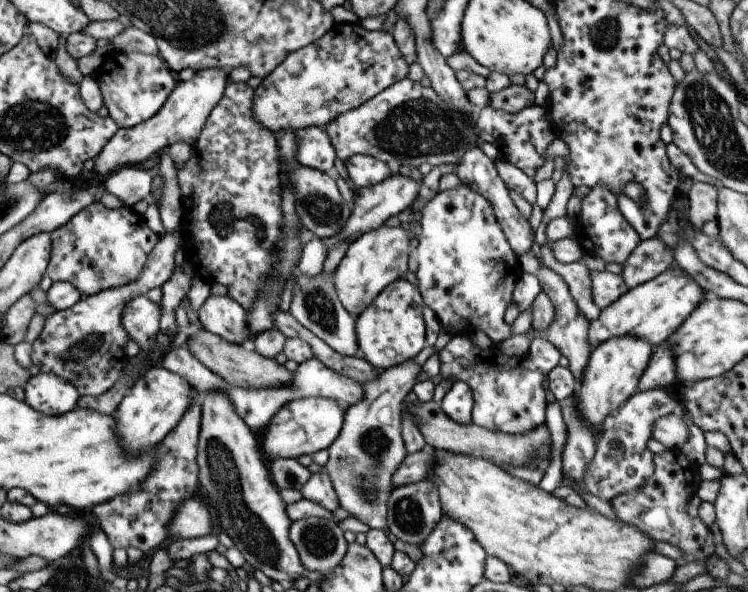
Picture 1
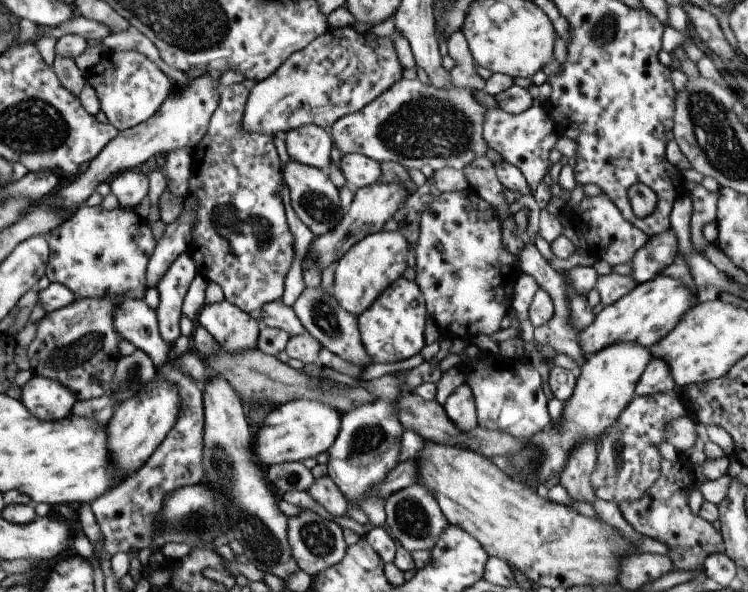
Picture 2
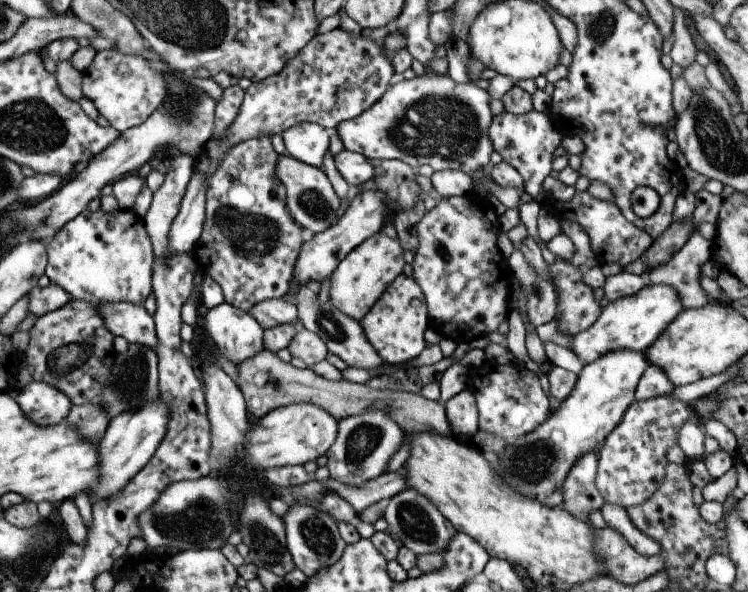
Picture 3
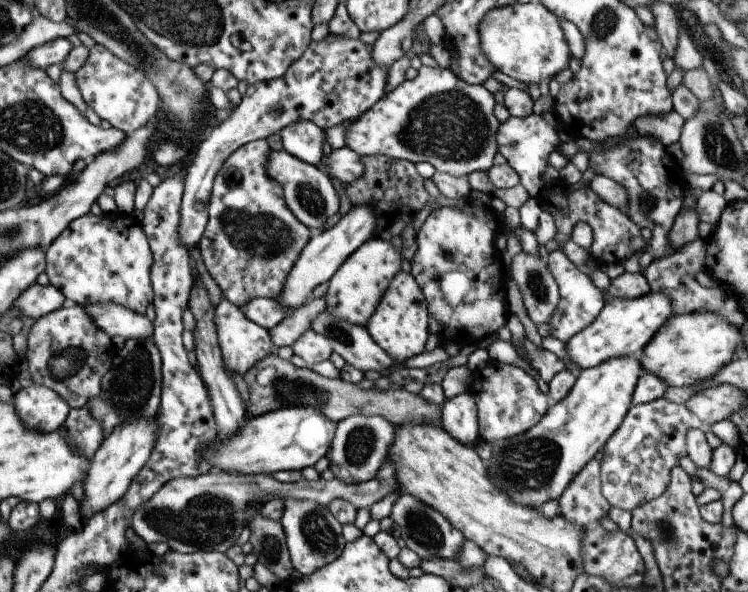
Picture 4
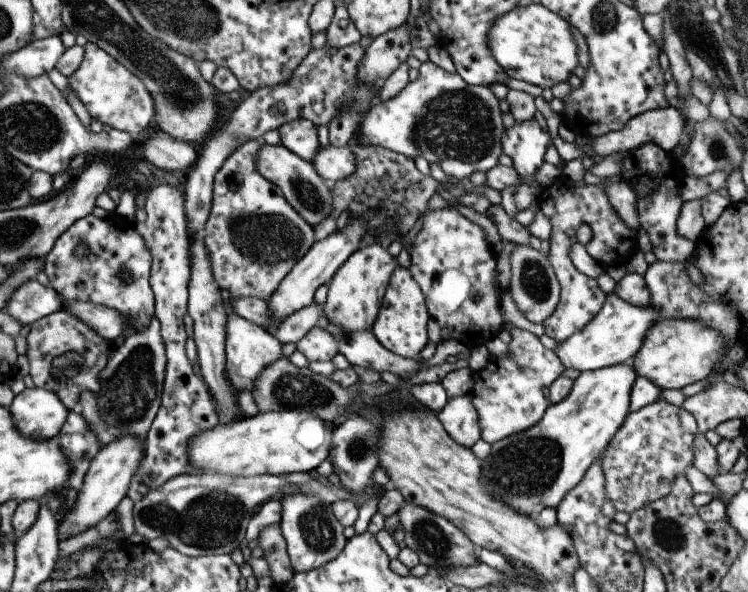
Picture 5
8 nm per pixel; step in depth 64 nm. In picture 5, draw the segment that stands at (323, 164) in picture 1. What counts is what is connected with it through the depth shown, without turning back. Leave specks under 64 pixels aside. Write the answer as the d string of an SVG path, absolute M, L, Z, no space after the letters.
M298 118L286 122L278 131L282 145L308 162L314 160L314 154L321 148L318 128L310 120Z

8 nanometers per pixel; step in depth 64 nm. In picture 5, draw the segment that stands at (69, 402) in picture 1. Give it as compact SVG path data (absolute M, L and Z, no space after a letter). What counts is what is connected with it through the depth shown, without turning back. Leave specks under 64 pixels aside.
M37 387L15 396L9 410L14 428L25 438L56 439L69 417L69 411L54 392Z

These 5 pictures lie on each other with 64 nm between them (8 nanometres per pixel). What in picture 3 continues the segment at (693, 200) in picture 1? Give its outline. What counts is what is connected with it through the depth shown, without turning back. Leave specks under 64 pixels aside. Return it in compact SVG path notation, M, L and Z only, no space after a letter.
M702 189L698 192L696 194L695 209L691 216L693 225L695 226L695 231L692 233L692 236L674 256L670 257L670 260L667 260L664 264L653 266L645 274L649 284L670 285L674 287L674 290L680 295L684 309L699 309L708 305L720 304L724 308L730 306L730 304L726 304L720 299L712 298L712 295L709 295L699 283L702 265L711 260L711 241L703 238L698 233L697 226L702 224L702 222L712 222L716 224L723 198L722 195L712 194L706 189Z

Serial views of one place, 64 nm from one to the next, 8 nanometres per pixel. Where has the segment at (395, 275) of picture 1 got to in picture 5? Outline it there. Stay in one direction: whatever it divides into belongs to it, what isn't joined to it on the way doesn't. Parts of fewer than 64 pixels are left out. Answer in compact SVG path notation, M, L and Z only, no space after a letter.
M370 244L355 251L328 284L323 316L348 332L371 331L389 286L390 276L398 265L397 257L380 244Z

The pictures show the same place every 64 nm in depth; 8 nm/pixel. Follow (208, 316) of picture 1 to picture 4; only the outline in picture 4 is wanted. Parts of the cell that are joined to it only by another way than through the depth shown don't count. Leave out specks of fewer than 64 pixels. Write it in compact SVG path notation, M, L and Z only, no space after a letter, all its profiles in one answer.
M222 295L220 302L215 310L215 321L219 336L219 345L223 354L223 359L227 370L231 373L245 374L263 358L277 353L274 348L269 330L263 326L252 322L243 315L243 312L232 304L226 296Z

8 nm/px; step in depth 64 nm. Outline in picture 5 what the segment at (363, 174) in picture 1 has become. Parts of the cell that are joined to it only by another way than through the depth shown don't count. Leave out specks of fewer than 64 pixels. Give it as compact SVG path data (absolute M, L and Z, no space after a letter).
M351 146L320 148L314 154L311 164L318 174L329 183L350 178L356 172L356 158L354 158Z

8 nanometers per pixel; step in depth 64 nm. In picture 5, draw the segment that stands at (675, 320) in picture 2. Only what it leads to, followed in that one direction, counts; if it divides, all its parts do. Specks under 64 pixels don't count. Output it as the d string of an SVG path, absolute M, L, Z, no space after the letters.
M614 292L605 295L606 301L600 313L584 329L556 346L554 352L560 358L564 369L582 373L631 361L647 340L650 328L654 328L654 322L658 322L658 310L652 302L648 302L646 306L634 306Z

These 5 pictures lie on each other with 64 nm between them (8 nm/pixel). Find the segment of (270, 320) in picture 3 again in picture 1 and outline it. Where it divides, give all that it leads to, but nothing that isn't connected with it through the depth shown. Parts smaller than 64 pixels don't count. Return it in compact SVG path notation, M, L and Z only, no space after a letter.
M277 310L273 314L273 326L281 330L287 337L304 339L313 350L314 358L318 359L327 369L363 383L376 378L381 370L374 368L366 359L360 356L347 357L332 350L321 338L304 328L290 311Z

